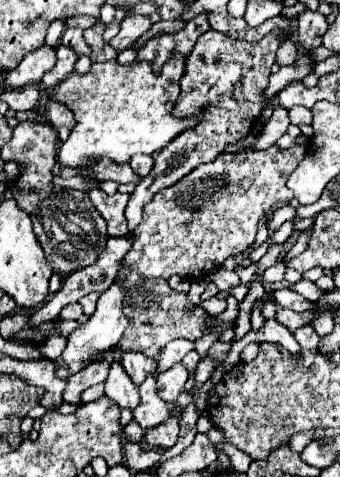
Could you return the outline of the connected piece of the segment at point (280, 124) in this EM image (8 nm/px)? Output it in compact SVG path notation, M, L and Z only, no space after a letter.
M276 106L272 118L264 124L262 134L252 142L250 150L258 150L258 148L260 148L260 150L266 150L266 146L276 144L276 140L288 130L288 126L290 126L288 112L286 112L282 106Z

